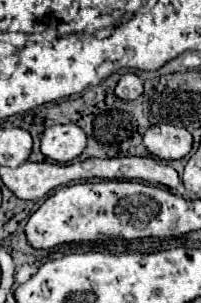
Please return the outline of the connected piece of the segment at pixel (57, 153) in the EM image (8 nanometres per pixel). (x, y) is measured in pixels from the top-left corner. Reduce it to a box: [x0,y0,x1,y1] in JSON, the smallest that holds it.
[41,124,87,162]

